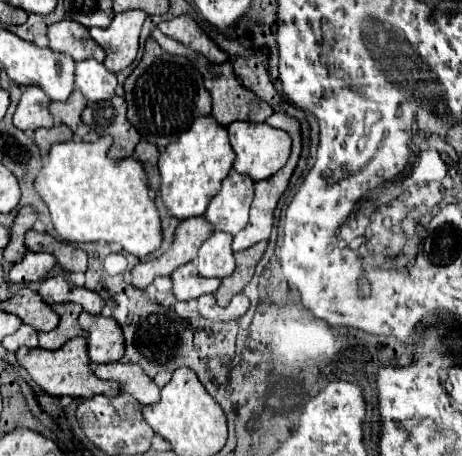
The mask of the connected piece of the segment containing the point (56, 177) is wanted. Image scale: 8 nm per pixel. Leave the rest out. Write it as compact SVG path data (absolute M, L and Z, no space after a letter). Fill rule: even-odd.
M112 138L96 142L56 142L34 180L34 190L46 202L52 224L64 242L108 242L120 244L128 254L144 258L160 248L160 216L148 196L148 180L136 158L110 160L106 156Z

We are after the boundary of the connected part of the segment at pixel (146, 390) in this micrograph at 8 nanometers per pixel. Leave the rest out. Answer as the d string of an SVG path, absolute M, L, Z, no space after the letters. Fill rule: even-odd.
M126 362L98 364L98 366L94 366L94 374L100 380L118 382L120 392L134 396L142 406L156 404L160 400L160 388L136 364L126 364Z

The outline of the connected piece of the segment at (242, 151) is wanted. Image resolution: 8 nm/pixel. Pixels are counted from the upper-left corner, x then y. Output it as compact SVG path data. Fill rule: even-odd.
M232 122L228 126L230 144L236 152L234 170L238 174L248 174L254 182L266 180L276 174L290 156L290 138L284 130L276 130L268 124L252 124L252 122Z

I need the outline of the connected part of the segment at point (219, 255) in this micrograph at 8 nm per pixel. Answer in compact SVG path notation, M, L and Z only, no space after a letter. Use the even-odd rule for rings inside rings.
M214 232L198 250L196 266L198 274L204 278L226 278L234 272L234 256L232 256L232 236Z

